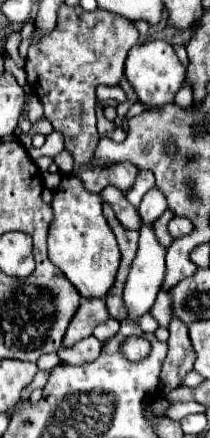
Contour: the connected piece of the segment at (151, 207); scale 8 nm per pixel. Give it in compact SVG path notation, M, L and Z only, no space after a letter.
M151 188L151 190L143 196L141 206L139 206L141 224L153 224L153 220L157 220L165 210L167 210L165 196L163 196L157 188Z

